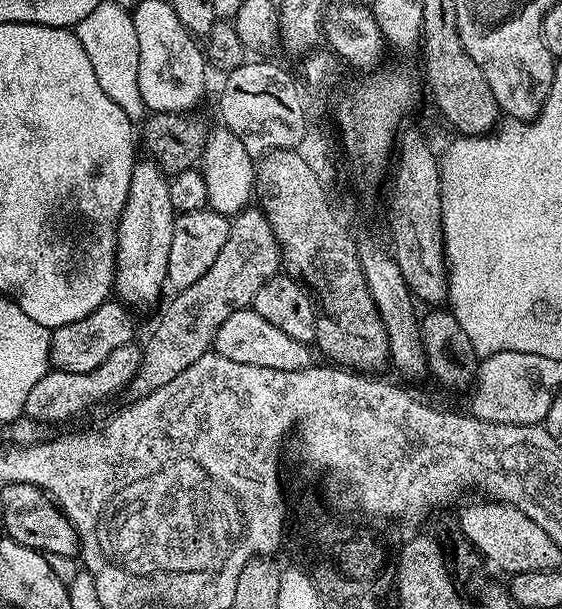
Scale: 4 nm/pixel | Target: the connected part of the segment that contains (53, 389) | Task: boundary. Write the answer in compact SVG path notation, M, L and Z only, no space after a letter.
M132 343L117 347L117 351L113 351L113 355L109 355L109 359L105 359L105 363L101 363L101 367L93 367L93 371L70 373L60 369L51 369L41 379L37 379L37 383L33 386L33 391L29 391L29 399L25 399L23 412L30 420L36 423L48 421L49 424L55 425L58 421L71 421L78 413L83 413L86 409L93 408L98 401L103 401L106 397L113 396L114 393L122 394L126 390L128 383L137 375L142 358L142 348L138 344Z

